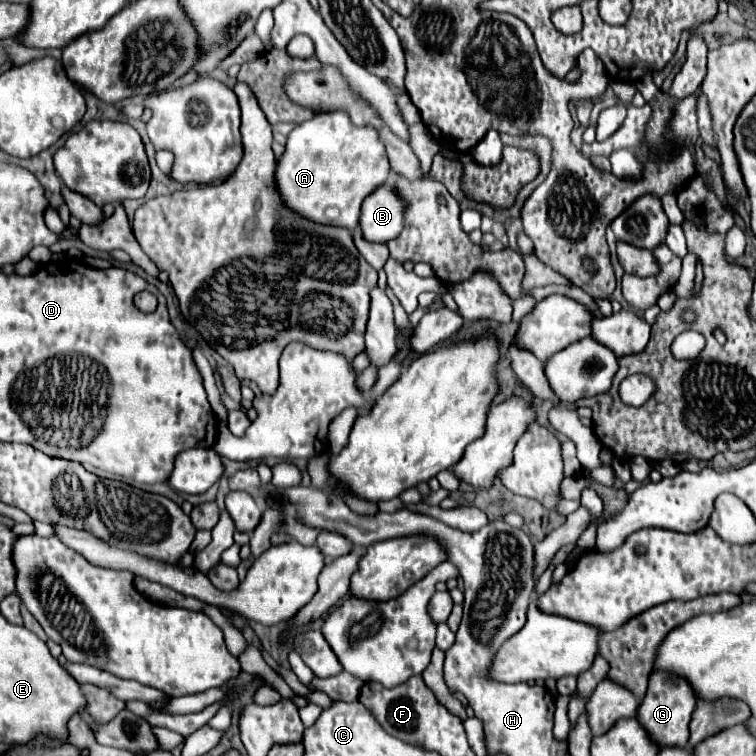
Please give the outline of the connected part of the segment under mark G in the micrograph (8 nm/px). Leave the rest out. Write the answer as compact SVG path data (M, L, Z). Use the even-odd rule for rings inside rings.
M655 671L649 677L647 695L639 705L637 721L641 723L641 727L647 731L647 735L651 737L651 741L657 747L661 747L661 749L685 747L687 739L689 739L689 721L691 721L691 713L695 709L695 703L697 703L697 697L685 679L675 677L671 673Z

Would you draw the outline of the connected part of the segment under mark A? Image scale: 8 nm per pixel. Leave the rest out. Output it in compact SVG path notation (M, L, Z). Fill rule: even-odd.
M345 111L321 113L297 125L283 155L277 159L275 187L287 209L317 221L353 231L359 225L359 207L389 177L389 161L373 127L355 127Z

